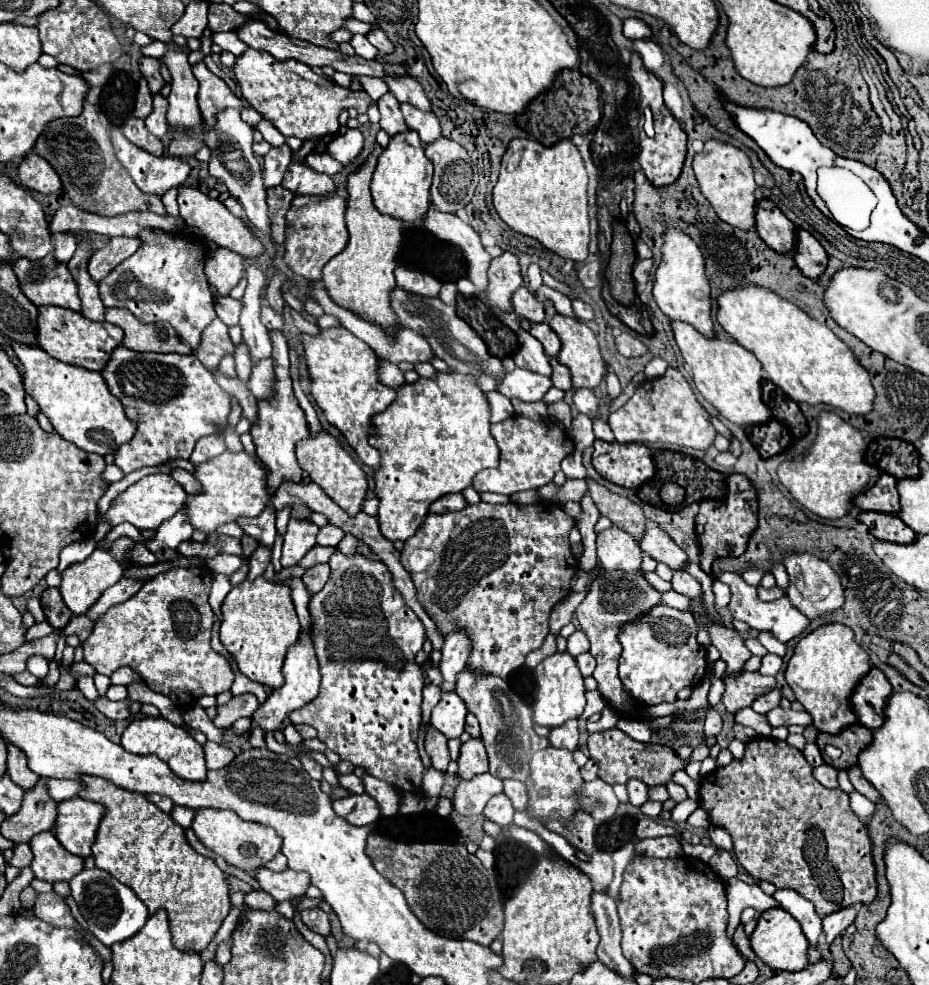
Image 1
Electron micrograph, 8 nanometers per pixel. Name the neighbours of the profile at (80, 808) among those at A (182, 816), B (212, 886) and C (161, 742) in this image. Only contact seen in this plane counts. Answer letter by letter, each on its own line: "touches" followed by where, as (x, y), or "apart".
A: apart
B: touches (100, 818)
C: apart

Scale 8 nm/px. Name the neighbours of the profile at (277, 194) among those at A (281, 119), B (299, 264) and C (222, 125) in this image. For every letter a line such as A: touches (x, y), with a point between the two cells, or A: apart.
A: apart
B: touches (285, 219)
C: touches (267, 212)

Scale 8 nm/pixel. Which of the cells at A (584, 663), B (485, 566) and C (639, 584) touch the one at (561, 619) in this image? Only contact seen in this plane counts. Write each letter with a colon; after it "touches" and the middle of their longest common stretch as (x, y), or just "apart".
A: apart
B: touches (552, 610)
C: touches (580, 602)

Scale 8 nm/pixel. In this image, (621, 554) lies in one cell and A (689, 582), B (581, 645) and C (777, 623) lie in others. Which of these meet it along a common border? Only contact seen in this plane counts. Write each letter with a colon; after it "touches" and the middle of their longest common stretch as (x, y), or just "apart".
A: apart
B: apart
C: apart

